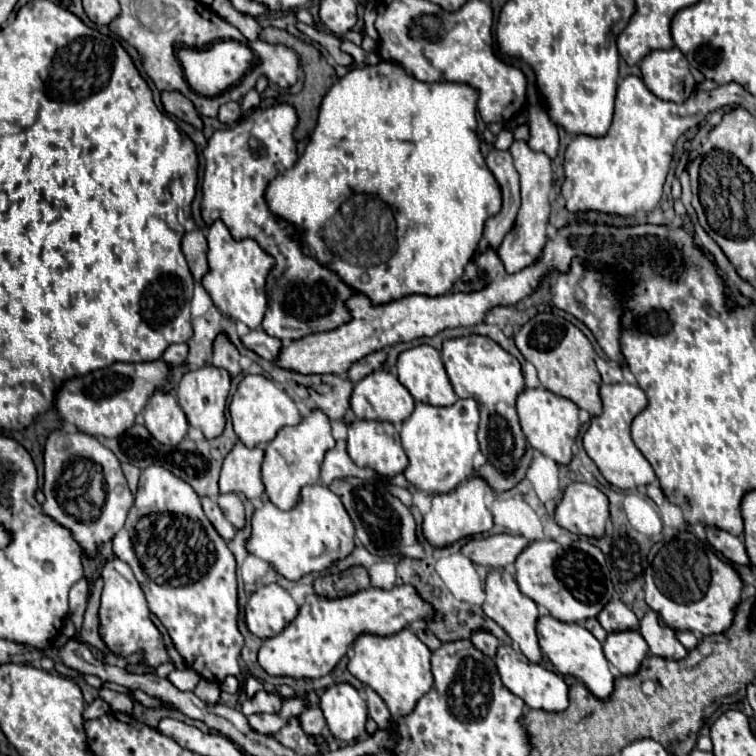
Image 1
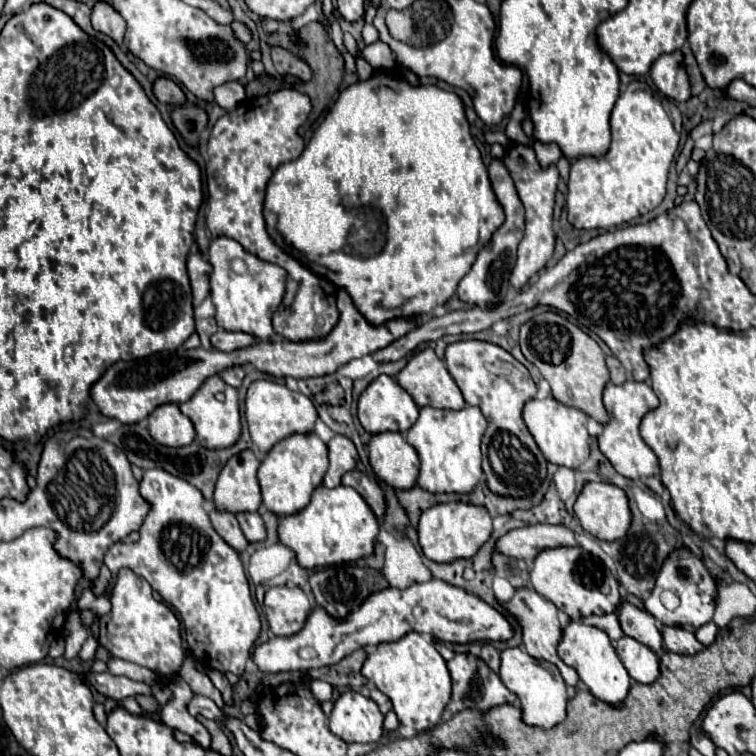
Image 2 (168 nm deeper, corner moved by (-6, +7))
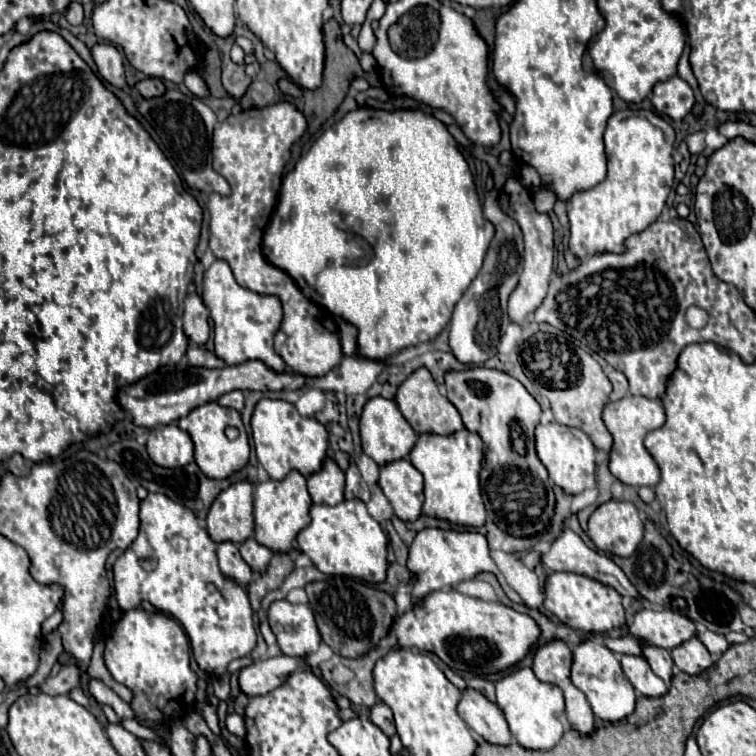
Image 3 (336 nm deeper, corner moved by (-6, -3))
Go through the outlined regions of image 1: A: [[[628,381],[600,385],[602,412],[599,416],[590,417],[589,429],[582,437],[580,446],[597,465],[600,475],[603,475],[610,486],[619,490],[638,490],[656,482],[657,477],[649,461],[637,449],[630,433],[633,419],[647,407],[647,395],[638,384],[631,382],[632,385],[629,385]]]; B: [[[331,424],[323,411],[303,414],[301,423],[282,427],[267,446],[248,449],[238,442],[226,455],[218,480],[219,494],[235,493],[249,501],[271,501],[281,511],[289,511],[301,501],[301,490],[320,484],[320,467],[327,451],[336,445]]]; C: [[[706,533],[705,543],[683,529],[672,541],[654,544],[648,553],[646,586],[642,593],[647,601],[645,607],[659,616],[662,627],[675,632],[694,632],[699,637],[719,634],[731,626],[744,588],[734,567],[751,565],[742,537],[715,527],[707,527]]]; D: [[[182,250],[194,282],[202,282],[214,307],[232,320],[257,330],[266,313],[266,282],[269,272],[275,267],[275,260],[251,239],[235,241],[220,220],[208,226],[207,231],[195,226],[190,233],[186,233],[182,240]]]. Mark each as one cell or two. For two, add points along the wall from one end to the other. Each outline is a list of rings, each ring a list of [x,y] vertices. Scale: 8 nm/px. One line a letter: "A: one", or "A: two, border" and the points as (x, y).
A: one
B: two, border (263, 447), (260, 479), (265, 498)
C: two, border (708, 541), (719, 554), (734, 566)
D: two, border (205, 231), (208, 270), (202, 277), (202, 281)

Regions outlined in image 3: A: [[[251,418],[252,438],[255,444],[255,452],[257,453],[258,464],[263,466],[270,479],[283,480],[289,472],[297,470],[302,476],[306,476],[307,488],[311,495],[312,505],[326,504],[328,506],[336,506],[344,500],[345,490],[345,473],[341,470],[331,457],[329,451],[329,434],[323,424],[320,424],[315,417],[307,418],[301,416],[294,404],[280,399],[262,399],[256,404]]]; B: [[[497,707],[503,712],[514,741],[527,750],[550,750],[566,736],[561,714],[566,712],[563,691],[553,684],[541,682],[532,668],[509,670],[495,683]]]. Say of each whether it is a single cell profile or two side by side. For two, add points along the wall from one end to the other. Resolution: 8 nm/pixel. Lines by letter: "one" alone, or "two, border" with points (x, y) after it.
A: two, border (328, 457), (318, 471), (306, 477)
B: one

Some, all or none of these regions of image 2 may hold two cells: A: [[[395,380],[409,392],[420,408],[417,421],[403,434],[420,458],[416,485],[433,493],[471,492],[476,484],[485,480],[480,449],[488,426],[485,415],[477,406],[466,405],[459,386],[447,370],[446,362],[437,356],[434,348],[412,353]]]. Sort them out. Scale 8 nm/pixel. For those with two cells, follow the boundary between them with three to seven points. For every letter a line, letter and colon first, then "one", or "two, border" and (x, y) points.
A: two, border (465, 404), (459, 409), (440, 408), (431, 405), (424, 405), (420, 408)

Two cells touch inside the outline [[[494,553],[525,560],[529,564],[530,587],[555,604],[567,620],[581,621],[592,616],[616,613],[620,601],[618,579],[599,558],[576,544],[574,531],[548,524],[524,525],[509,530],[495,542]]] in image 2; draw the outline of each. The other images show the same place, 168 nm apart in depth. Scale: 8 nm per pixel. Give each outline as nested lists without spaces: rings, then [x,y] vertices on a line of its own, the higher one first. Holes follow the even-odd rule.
[[[548,524],[524,525],[509,530],[495,542],[494,553],[525,560],[532,563],[533,558],[544,548],[575,546],[574,531],[568,527]]]
[[[578,545],[544,548],[528,567],[530,587],[555,604],[567,620],[581,621],[592,616],[616,613],[620,601],[618,579],[599,558]]]

